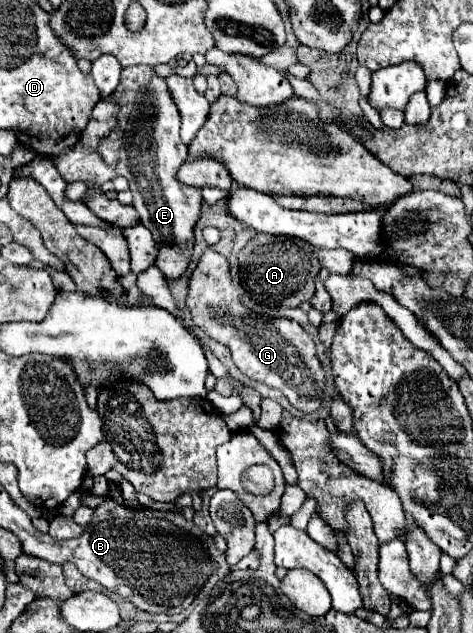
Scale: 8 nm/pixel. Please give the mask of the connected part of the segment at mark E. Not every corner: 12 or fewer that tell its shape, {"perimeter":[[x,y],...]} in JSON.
{"perimeter":[[162,77],[138,91],[116,169],[80,147],[54,163],[68,183],[126,177],[168,279],[186,271],[198,187]]}

